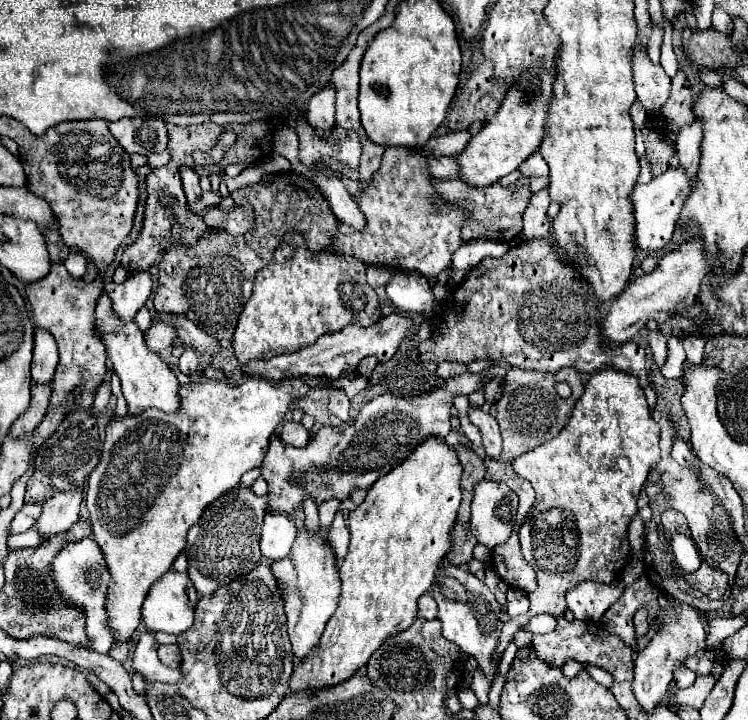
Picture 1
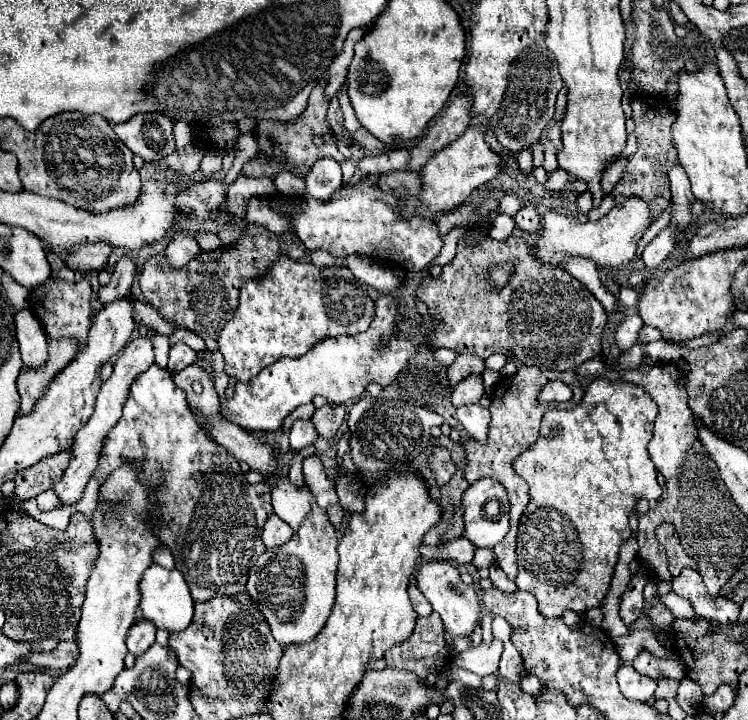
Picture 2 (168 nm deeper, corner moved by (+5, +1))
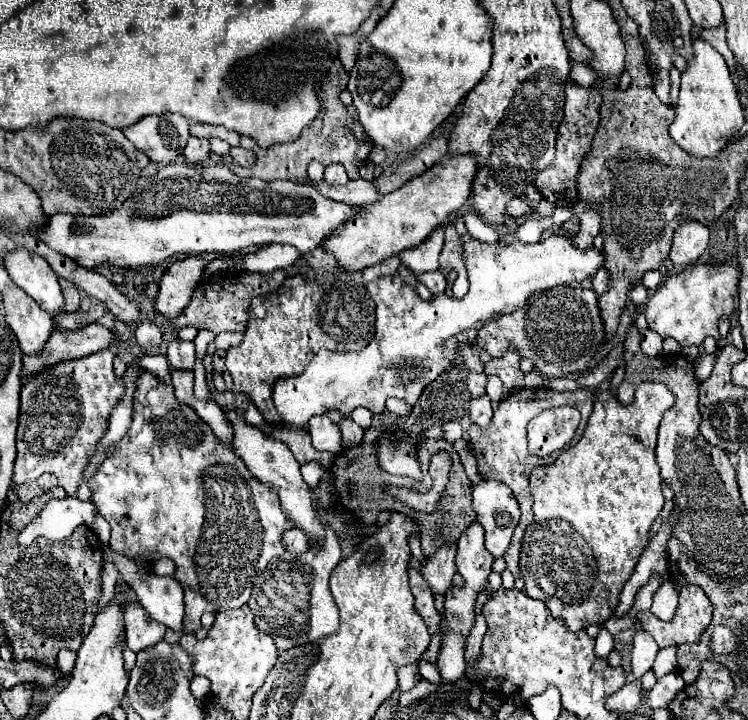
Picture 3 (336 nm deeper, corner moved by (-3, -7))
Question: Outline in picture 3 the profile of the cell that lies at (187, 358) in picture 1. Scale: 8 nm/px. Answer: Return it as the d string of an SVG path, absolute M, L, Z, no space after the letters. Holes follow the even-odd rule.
M180 339L170 341L170 345L168 345L168 361L176 369L192 371L194 363L196 363L194 343L192 341L180 341Z

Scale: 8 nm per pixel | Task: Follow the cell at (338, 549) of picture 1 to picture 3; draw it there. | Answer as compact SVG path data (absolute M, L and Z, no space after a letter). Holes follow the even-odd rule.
M314 461L302 465L300 469L302 469L302 477L304 477L304 481L308 485L318 485L320 479L322 479L322 475L324 475L324 469L318 463L314 463Z

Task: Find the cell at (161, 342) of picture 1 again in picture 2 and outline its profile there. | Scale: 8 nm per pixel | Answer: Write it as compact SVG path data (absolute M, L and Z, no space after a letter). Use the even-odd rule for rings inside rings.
M138 337L138 339L130 339L126 343L126 347L122 349L118 361L114 363L114 371L110 375L108 381L102 383L102 389L98 393L98 399L96 399L96 411L94 415L90 417L90 421L76 433L76 439L74 439L74 445L72 445L72 459L70 459L70 465L68 469L64 471L62 479L54 485L54 491L56 495L60 497L60 503L62 505L72 505L72 503L78 503L84 495L84 489L90 481L90 477L94 475L94 469L98 465L98 459L100 459L100 451L106 443L106 437L110 433L110 429L120 421L122 417L122 407L124 407L124 401L128 397L128 391L130 391L130 385L134 383L134 379L144 373L150 365L154 363L154 353L152 353L152 343L150 343L150 337Z

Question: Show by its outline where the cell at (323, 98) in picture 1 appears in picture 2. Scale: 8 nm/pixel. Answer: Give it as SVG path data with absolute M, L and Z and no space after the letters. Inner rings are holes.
M352 29L344 41L344 49L342 53L332 61L330 65L330 77L328 77L328 85L324 89L324 93L328 97L334 97L338 93L338 89L344 85L346 81L346 73L348 73L348 65L352 61L354 55L354 43L360 41L364 37L364 29Z

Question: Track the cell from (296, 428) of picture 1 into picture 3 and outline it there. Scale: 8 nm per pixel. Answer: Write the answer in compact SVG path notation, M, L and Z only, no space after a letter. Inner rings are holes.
M318 415L310 419L310 437L312 437L312 445L318 451L330 451L330 453L340 451L340 443L342 443L340 429L326 415Z

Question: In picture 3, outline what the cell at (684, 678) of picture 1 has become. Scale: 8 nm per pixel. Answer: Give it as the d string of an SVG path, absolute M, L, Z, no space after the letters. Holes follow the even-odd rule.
M636 631L634 635L634 649L632 649L632 675L640 679L654 663L654 657L658 653L656 641L646 631Z

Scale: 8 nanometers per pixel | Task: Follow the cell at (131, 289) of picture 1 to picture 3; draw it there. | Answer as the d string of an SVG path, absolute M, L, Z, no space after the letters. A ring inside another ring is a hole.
M114 331L114 339L108 349L102 349L94 355L88 355L84 359L72 359L66 363L58 363L52 369L46 369L44 373L26 379L22 393L20 393L20 421L18 421L18 435L16 435L16 463L14 463L14 485L38 479L44 473L58 475L60 485L66 489L68 495L74 495L80 485L80 473L88 463L88 457L92 455L96 443L104 435L108 427L108 415L112 407L118 403L118 399L124 393L124 383L114 375L112 361L118 355L120 349L120 333Z

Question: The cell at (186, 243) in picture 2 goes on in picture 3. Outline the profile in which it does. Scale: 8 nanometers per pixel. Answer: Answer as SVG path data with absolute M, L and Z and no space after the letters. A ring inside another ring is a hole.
M188 257L172 263L160 279L160 293L156 299L158 313L168 317L180 315L180 311L188 305L194 287L202 281L206 265L208 261L202 257Z

